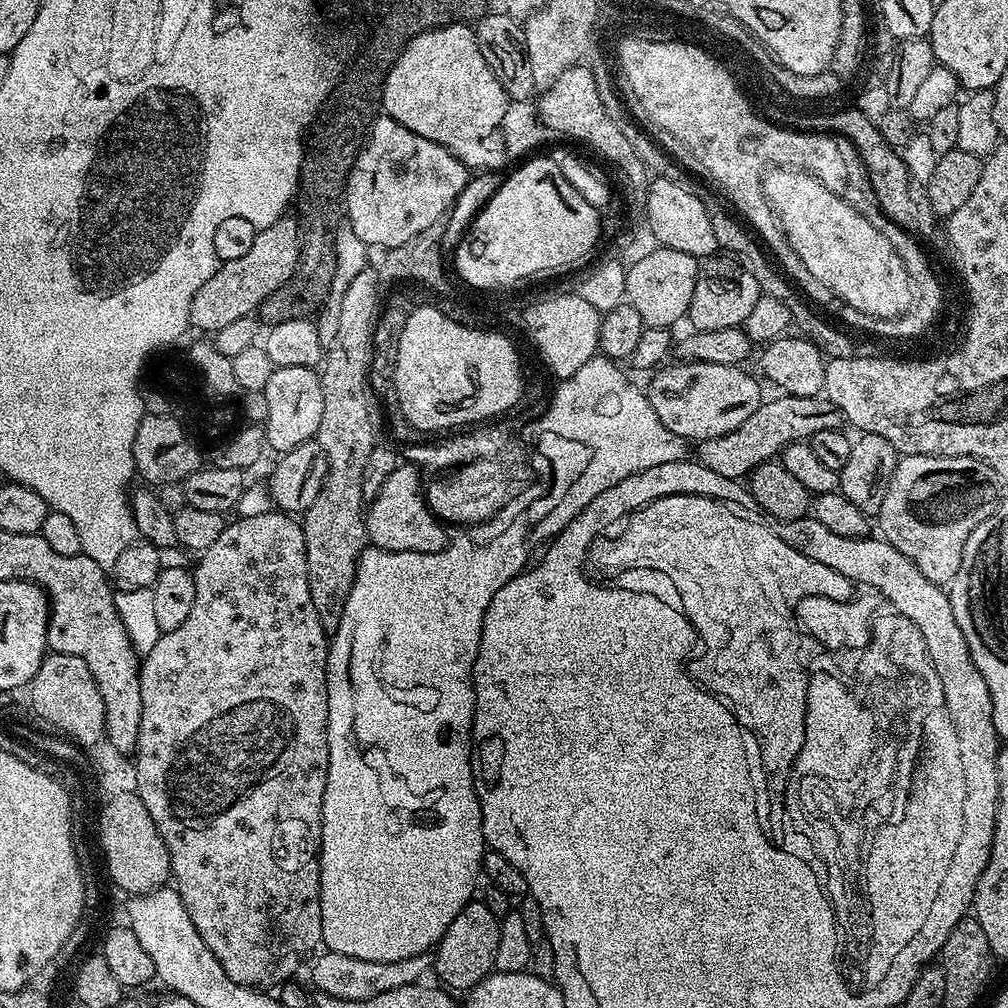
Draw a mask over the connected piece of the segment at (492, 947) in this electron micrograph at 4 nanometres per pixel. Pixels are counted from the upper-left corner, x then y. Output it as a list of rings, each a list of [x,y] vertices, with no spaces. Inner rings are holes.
[[[473,898],[465,908],[458,910],[458,918],[450,922],[446,934],[434,949],[434,972],[440,975],[439,983],[445,989],[470,989],[494,971],[499,928],[500,920],[494,914],[490,914],[483,899]]]

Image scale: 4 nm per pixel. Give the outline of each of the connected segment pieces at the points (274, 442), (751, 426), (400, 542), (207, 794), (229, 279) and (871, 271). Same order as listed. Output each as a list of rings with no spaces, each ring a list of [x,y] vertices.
[[[286,366],[277,368],[270,374],[270,382],[264,387],[266,394],[266,414],[268,419],[263,425],[266,444],[276,454],[294,450],[294,446],[302,446],[302,442],[315,437],[318,426],[322,422],[322,382],[316,368],[306,366]]]
[[[776,394],[773,400],[765,399],[742,426],[730,430],[721,436],[699,441],[695,449],[695,459],[702,466],[710,466],[710,470],[718,470],[722,478],[740,480],[753,472],[759,464],[779,457],[787,444],[807,441],[808,437],[818,434],[818,430],[840,428],[842,417],[838,406],[830,402],[827,396],[786,396]]]
[[[408,462],[401,463],[382,482],[382,488],[367,505],[364,528],[371,547],[387,552],[440,552],[448,547],[444,526],[424,498],[421,473]]]
[[[269,510],[266,513],[256,514],[254,517],[240,516],[236,521],[225,523],[222,534],[218,534],[217,540],[210,545],[210,550],[199,553],[200,560],[194,567],[194,607],[186,622],[178,626],[178,630],[161,632],[158,642],[154,642],[154,650],[143,653],[140,665],[140,693],[142,694],[142,718],[138,726],[138,742],[134,759],[136,759],[136,772],[134,768],[134,791],[142,798],[142,806],[150,810],[150,818],[158,826],[158,834],[166,842],[166,850],[170,854],[172,863],[171,879],[174,887],[179,892],[182,902],[186,906],[186,914],[190,914],[190,922],[202,934],[202,942],[210,946],[210,954],[222,962],[222,970],[230,974],[234,982],[238,982],[247,988],[272,990],[277,986],[293,979],[297,975],[300,963],[322,944],[322,902],[320,901],[320,831],[322,830],[322,802],[326,794],[326,774],[330,754],[328,753],[328,645],[329,633],[325,632],[322,622],[318,618],[318,610],[314,610],[314,601],[310,598],[310,582],[306,578],[306,542],[304,541],[304,529],[299,519],[293,518],[289,513],[279,510]]]
[[[285,214],[270,226],[259,229],[250,250],[246,250],[242,258],[225,260],[217,267],[206,286],[194,294],[194,302],[190,302],[188,322],[193,329],[201,328],[204,332],[215,334],[238,319],[251,317],[263,300],[270,298],[270,294],[292,279],[300,260],[302,228],[290,217]]]
[[[784,168],[769,172],[763,177],[764,199],[767,200],[768,207],[776,213],[781,230],[784,231],[793,252],[798,254],[803,265],[818,278],[818,282],[829,288],[840,304],[856,307],[879,320],[903,317],[911,296],[910,285],[904,281],[904,268],[900,268],[900,260],[896,260],[893,247],[881,229],[876,224],[872,225],[858,209],[851,208],[843,200],[845,197],[841,193],[831,192],[808,172]]]

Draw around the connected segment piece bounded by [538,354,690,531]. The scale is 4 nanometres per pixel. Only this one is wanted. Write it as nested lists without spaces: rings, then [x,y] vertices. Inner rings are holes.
[[[597,354],[582,370],[563,377],[557,383],[560,385],[556,393],[551,393],[548,420],[538,425],[540,449],[556,468],[552,500],[580,492],[580,496],[572,496],[580,504],[556,504],[556,516],[548,516],[548,520],[556,520],[560,531],[583,508],[590,506],[602,490],[618,486],[622,478],[650,470],[650,466],[662,466],[662,462],[678,462],[689,455],[689,441],[662,426],[662,418],[654,414],[647,391],[643,387],[635,388],[620,367],[617,361]]]

